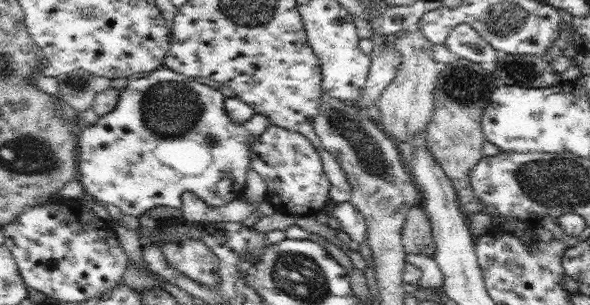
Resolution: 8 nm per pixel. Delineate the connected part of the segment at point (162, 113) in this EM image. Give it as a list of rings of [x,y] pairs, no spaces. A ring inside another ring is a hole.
[[[170,68],[154,70],[147,76],[132,79],[127,82],[127,86],[119,93],[118,104],[112,112],[99,116],[98,122],[94,126],[86,127],[78,132],[77,136],[77,178],[81,181],[85,192],[90,195],[97,203],[107,202],[118,206],[123,214],[132,214],[132,216],[140,217],[150,208],[156,206],[170,206],[170,208],[181,208],[182,193],[192,191],[198,195],[208,206],[224,206],[232,202],[234,199],[242,199],[246,188],[246,172],[251,167],[250,138],[262,134],[272,122],[270,118],[258,113],[254,113],[249,123],[244,125],[236,125],[230,120],[229,114],[225,110],[224,101],[226,97],[217,89],[202,84],[196,79],[184,76],[182,73],[172,72]]]

